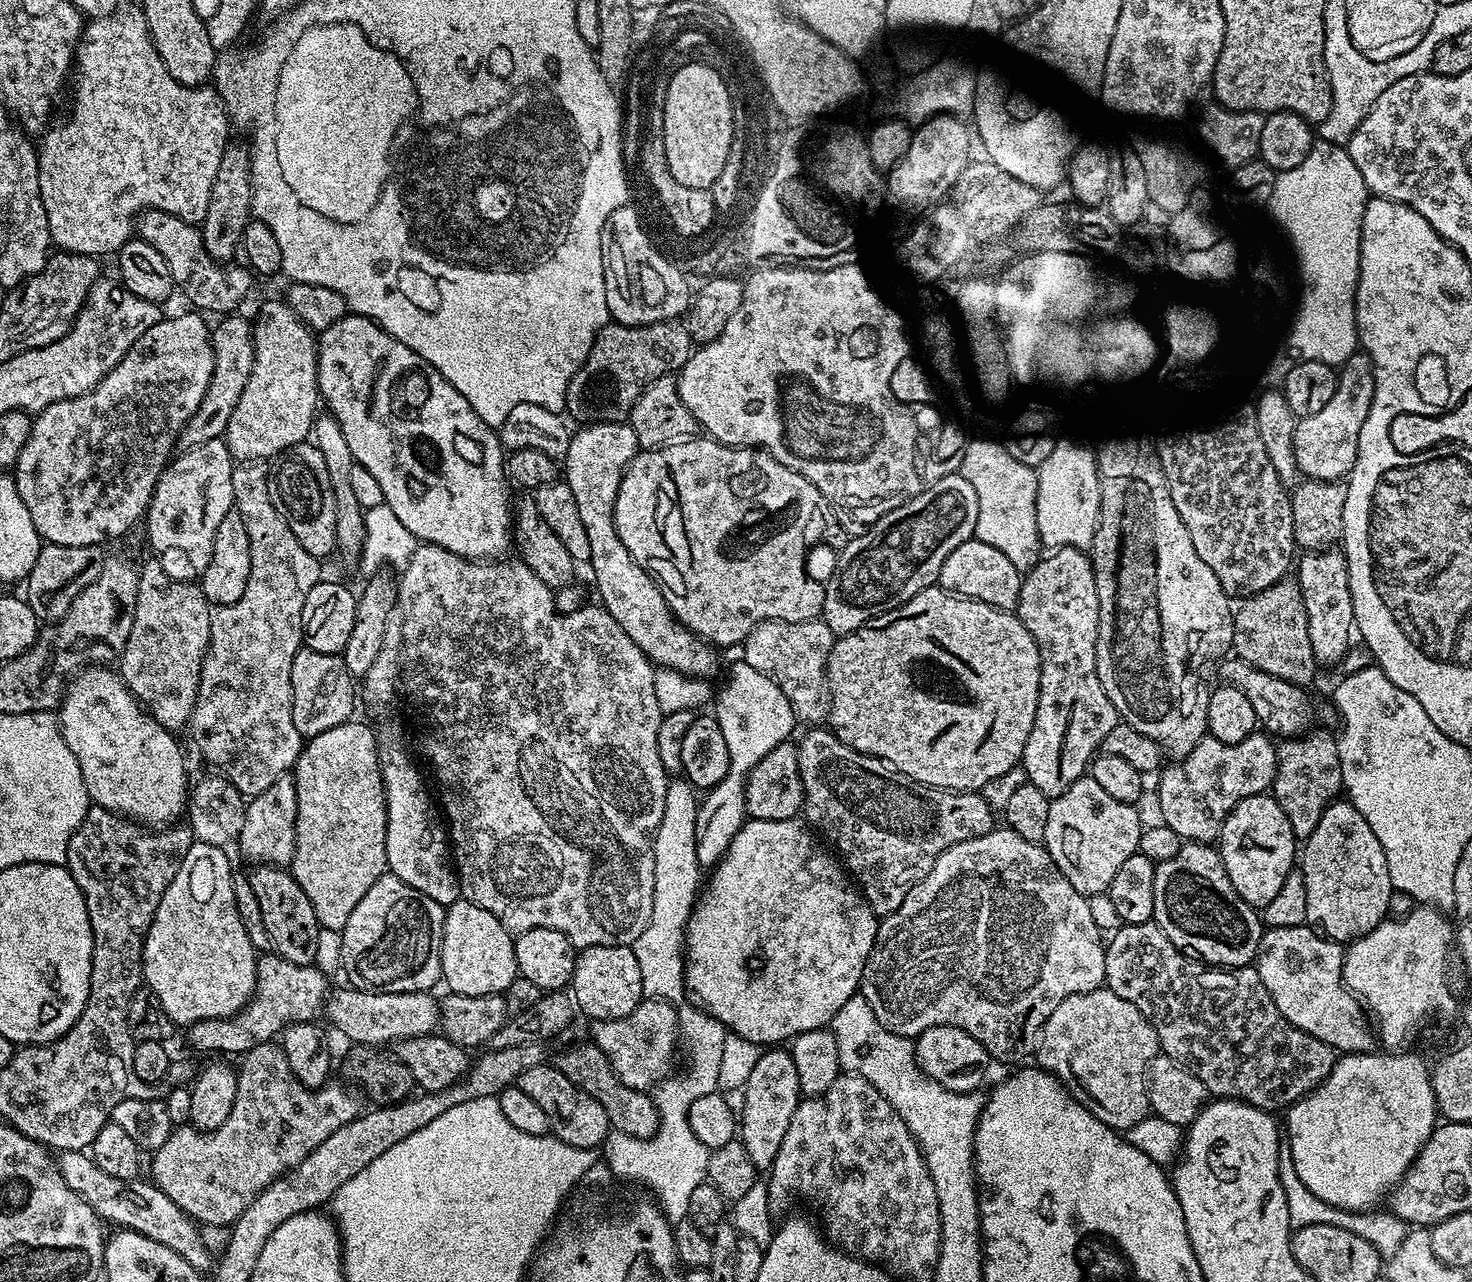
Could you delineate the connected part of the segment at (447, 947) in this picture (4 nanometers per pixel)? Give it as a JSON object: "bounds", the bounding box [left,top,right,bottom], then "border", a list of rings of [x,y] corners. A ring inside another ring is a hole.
{"bounds":[440,899,516,996],"border":[[[466,899],[447,905],[444,914],[444,933],[440,951],[440,975],[448,992],[485,996],[501,995],[514,982],[516,970],[516,942],[508,932],[482,906],[474,906]]]}

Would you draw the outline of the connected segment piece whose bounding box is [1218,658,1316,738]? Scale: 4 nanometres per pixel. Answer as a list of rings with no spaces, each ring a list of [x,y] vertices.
[[[1225,658],[1219,661],[1218,668],[1220,668],[1221,676],[1219,679],[1223,681],[1223,683],[1229,684],[1234,688],[1240,688],[1242,694],[1246,694],[1250,706],[1254,706],[1256,719],[1262,725],[1265,733],[1271,734],[1276,738],[1295,738],[1305,735],[1305,733],[1315,725],[1312,723],[1316,720],[1316,704],[1306,693],[1304,693],[1307,691],[1305,691],[1301,685],[1286,682],[1274,674],[1266,674],[1266,670],[1258,670],[1254,666],[1250,666],[1246,663],[1245,660],[1239,658]]]

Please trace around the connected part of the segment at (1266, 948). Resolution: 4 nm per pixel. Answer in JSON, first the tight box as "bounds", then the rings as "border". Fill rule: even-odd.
{"bounds":[1254,926,1374,1054],"border":[[[1278,926],[1268,928],[1258,942],[1254,967],[1262,978],[1262,986],[1266,986],[1270,998],[1274,998],[1274,1006],[1278,1006],[1284,1017],[1298,1026],[1298,1030],[1306,1030],[1306,1034],[1326,1042],[1340,1054],[1371,1052],[1374,1032],[1366,1019],[1365,1009],[1344,984],[1344,953],[1345,949],[1337,941],[1328,939],[1311,926]]]}

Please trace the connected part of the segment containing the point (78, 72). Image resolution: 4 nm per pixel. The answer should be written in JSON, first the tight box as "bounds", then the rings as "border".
{"bounds":[36,7,230,258],"border":[[[139,7],[132,8],[129,12],[117,10],[107,18],[92,18],[85,23],[76,47],[74,84],[75,80],[76,89],[72,92],[72,109],[69,110],[64,125],[61,128],[49,127],[39,137],[39,139],[41,138],[40,144],[38,140],[36,158],[38,162],[38,190],[42,194],[42,206],[46,206],[46,222],[52,235],[52,244],[62,252],[73,252],[97,258],[105,258],[104,256],[110,255],[111,252],[112,255],[119,253],[122,245],[133,239],[134,225],[140,213],[148,211],[149,208],[160,210],[166,214],[174,214],[197,226],[203,224],[206,218],[206,206],[210,206],[210,190],[214,190],[214,178],[218,174],[218,162],[222,162],[224,149],[230,143],[230,137],[228,137],[230,113],[225,108],[224,100],[215,87],[197,86],[191,88],[178,82],[174,78],[174,74],[170,74],[170,70],[166,70],[166,62],[162,62],[162,58],[154,46],[152,35],[148,33],[148,23]]]}

